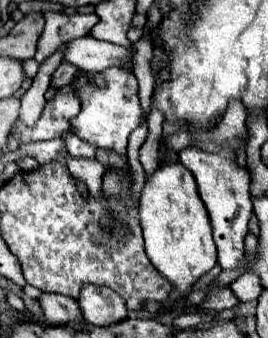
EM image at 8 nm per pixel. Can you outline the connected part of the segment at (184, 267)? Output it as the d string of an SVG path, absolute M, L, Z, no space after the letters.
M182 163L162 165L158 173L146 179L138 209L148 259L160 271L160 275L164 275L172 287L182 293L180 299L184 299L217 263L210 219L198 193L194 175Z

